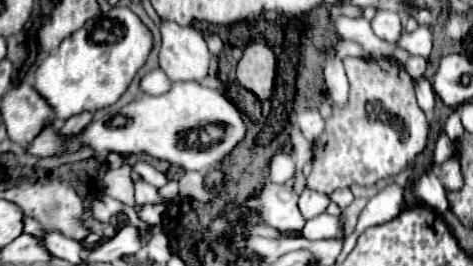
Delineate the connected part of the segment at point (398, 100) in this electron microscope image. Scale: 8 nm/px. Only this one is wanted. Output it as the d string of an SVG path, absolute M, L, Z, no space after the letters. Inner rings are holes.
M343 58L343 66L351 86L349 102L343 108L333 106L333 116L327 120L325 132L315 140L313 170L307 176L307 188L325 196L333 194L337 188L347 188L351 184L373 186L377 180L391 178L407 168L413 168L415 156L425 150L429 134L429 122L415 100L415 82L403 70L403 66L395 64L393 72L385 72L383 64L365 58Z

